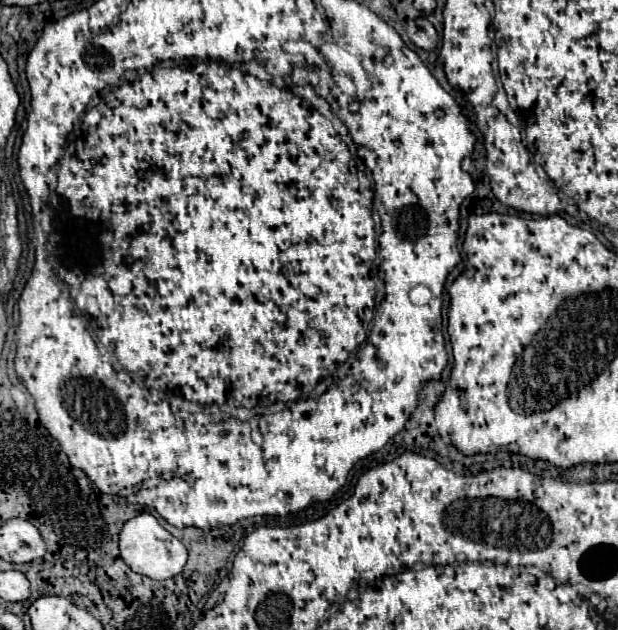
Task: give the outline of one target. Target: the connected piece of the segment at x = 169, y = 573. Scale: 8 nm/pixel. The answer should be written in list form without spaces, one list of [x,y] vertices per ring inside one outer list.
[[[149,512],[137,514],[135,518],[127,520],[121,534],[119,534],[119,548],[121,548],[121,558],[125,564],[143,576],[149,576],[151,580],[167,580],[177,576],[185,562],[187,562],[187,548],[183,546],[181,540],[171,536]]]

